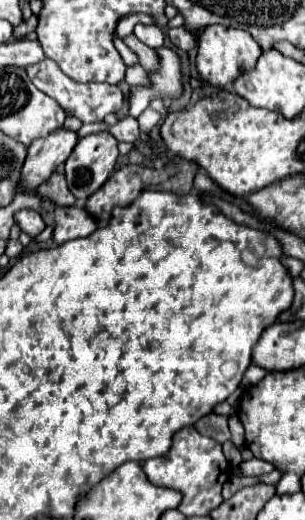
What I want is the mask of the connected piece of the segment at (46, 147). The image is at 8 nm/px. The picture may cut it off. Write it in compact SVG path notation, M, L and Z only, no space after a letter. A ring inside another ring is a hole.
M57 128L55 132L51 132L51 136L35 140L29 146L25 164L21 168L23 192L31 192L41 182L45 182L51 176L51 172L55 172L57 166L67 160L77 140L79 140L77 132L65 128Z

